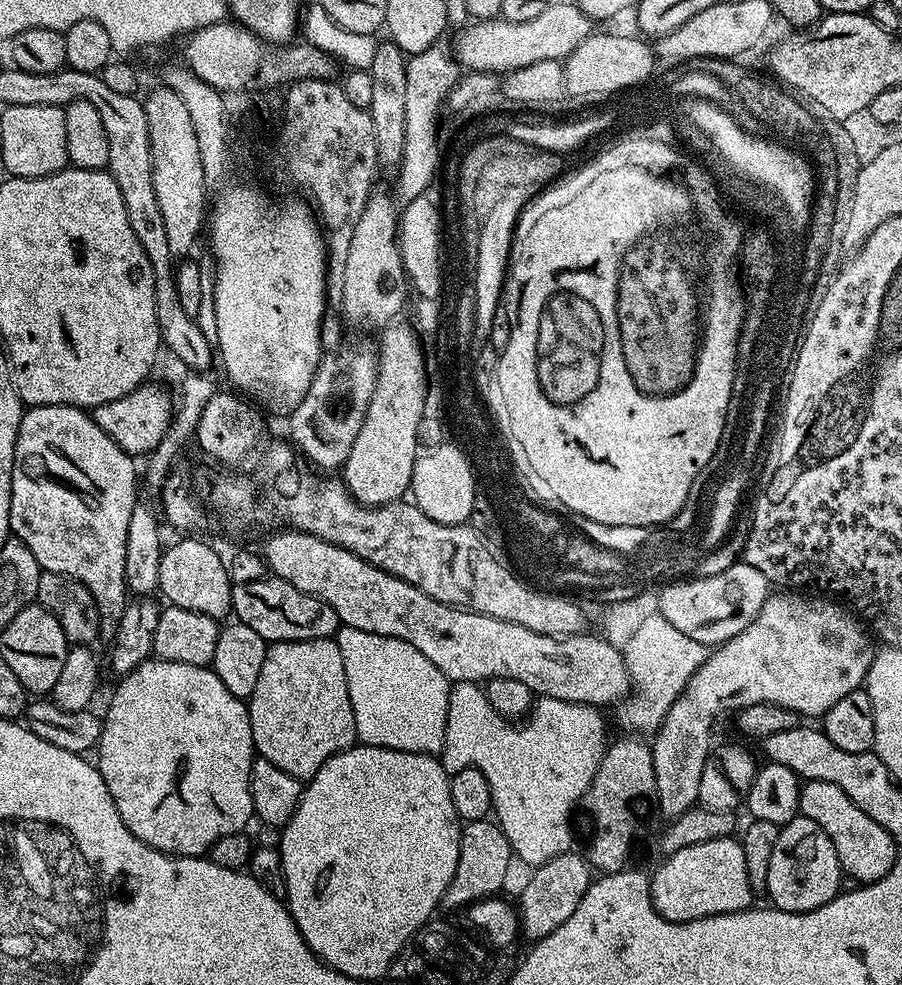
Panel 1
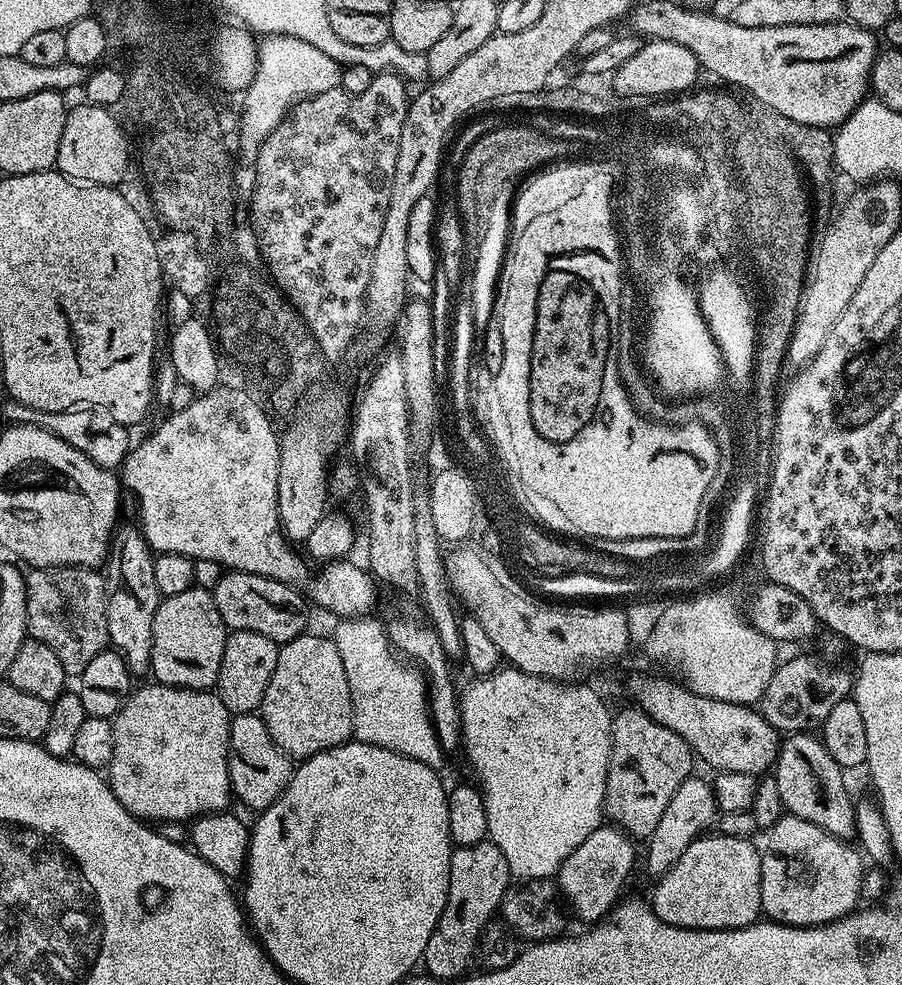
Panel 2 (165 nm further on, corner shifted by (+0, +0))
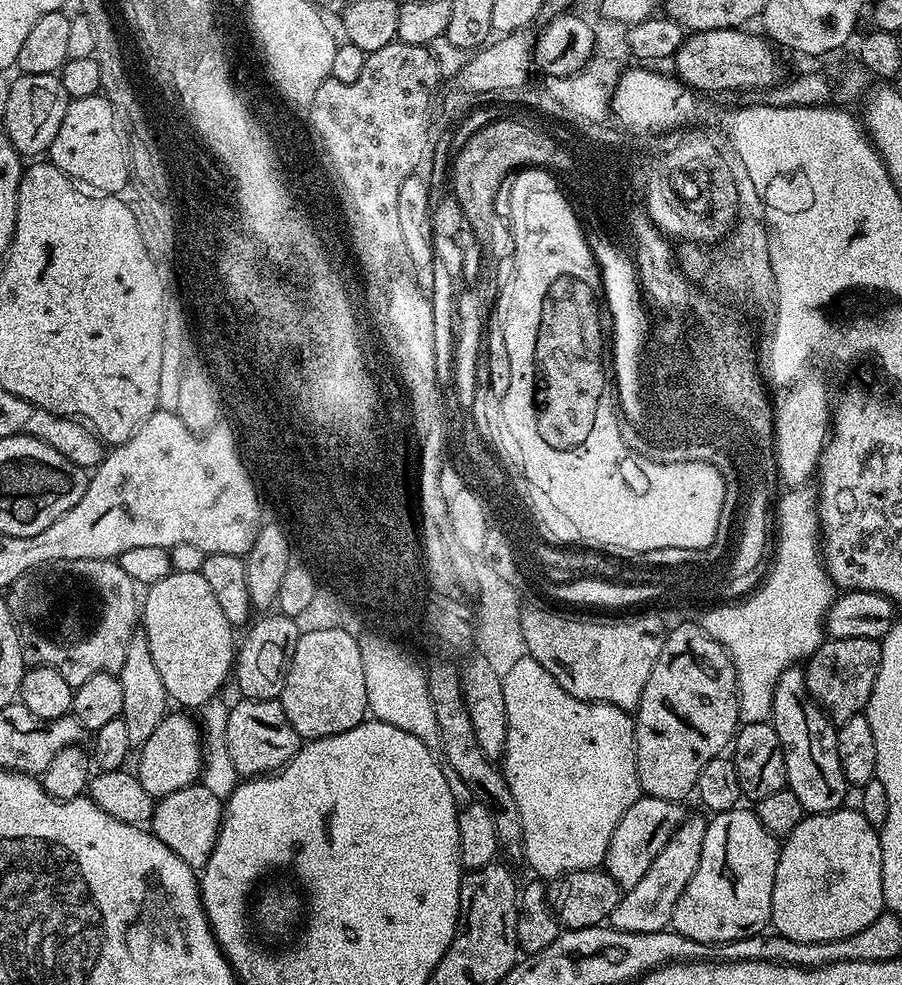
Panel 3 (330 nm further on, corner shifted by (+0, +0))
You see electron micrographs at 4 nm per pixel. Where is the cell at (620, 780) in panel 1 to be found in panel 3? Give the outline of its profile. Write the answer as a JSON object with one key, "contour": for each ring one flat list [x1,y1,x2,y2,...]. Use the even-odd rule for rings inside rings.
{"contour":[[680,624,665,635,662,654,658,654,658,662,654,662,650,678,646,678,646,690,642,690,642,698,634,713,636,774,640,791,646,796,677,802,687,801,687,796,695,793,702,766,706,766,710,758,721,755,733,743,741,723,734,666,726,650,707,636,703,628,692,624]]}

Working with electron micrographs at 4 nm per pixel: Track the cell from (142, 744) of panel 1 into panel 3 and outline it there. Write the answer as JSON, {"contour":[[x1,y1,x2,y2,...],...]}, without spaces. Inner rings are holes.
{"contour":[[165,715,162,723,158,726,158,730,154,730,154,734,150,734,150,738,146,738,146,742,138,749,140,761,136,764,136,776,139,787,146,789,152,797,159,798,161,796,169,796,174,794,174,790,182,790,191,784,197,783,200,779,200,766,202,763,202,732,192,720,187,720,184,716]]}

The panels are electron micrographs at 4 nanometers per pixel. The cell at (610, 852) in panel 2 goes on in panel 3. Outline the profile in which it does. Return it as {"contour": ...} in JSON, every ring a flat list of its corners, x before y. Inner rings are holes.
{"contour":[[641,795,640,799,633,802,630,810,622,814,622,822,614,826,614,834,610,834,610,844,602,861,603,871,608,873,610,879,621,890,638,886,642,874,650,870,650,862,662,854,666,842,678,831,686,819,685,805,675,800,662,800,653,796]]}

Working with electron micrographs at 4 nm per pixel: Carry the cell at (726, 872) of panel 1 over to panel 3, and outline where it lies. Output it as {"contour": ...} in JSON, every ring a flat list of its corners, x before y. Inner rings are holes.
{"contour":[[737,806,729,812,717,812,707,821,702,838,702,854,694,870,694,878,686,882,686,890,672,911,671,931,703,944,725,944,738,938,761,935,772,923,772,890,780,844,758,822,755,811]]}

